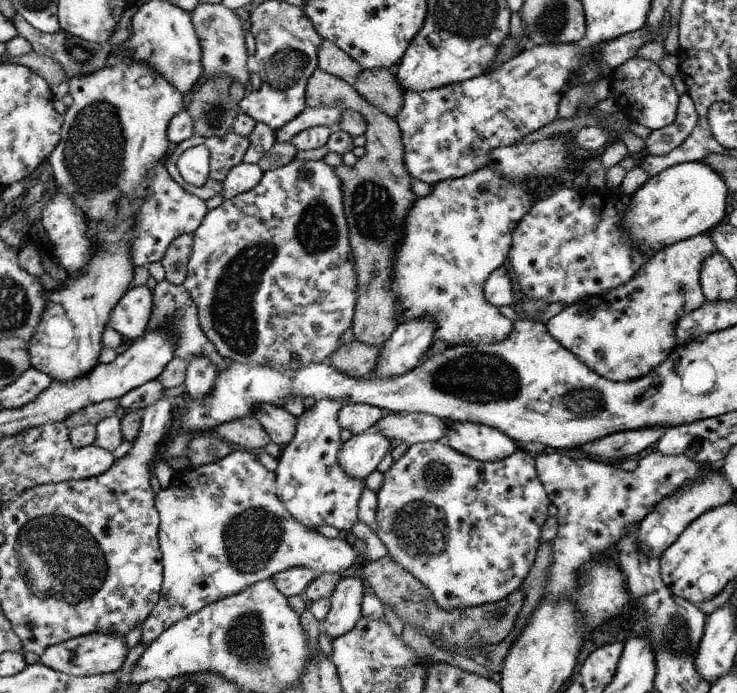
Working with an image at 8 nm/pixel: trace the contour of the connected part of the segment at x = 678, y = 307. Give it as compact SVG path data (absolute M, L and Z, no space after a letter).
M710 233L699 234L688 240L676 242L672 246L666 246L649 257L648 262L626 284L598 296L586 296L564 307L559 314L548 320L547 330L598 376L614 382L628 382L634 378L642 378L644 374L650 374L660 362L664 362L669 352L677 346L676 332L674 332L676 322L682 316L686 316L687 312L698 310L700 305L706 302L700 284L700 270L702 262L714 252L716 246L710 238Z

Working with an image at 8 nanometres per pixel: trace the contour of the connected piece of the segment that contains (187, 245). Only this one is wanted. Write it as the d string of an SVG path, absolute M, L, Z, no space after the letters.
M193 232L178 236L162 257L161 263L166 272L165 279L176 285L183 284L187 275L187 264L192 254Z

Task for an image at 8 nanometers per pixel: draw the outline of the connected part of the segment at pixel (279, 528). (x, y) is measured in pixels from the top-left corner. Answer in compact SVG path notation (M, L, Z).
M231 450L228 456L202 466L175 470L170 485L158 491L157 510L161 515L160 546L164 554L165 584L161 586L161 601L144 620L142 644L150 646L160 634L178 621L198 613L205 606L241 593L252 584L268 580L289 568L308 568L316 576L340 574L350 566L367 561L365 553L356 552L346 540L328 538L319 530L296 522L276 493L276 474L263 466L256 454L246 450Z

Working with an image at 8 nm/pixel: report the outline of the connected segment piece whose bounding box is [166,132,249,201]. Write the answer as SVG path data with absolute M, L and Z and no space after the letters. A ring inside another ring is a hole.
M235 132L225 134L223 137L204 138L194 136L177 144L174 152L166 160L166 168L173 179L177 183L183 184L190 194L206 201L221 193L226 175L233 166L243 162L244 154L246 154L248 147L249 140L247 137L240 136ZM198 145L208 148L210 160L208 180L206 180L206 184L202 188L185 185L184 178L177 170L178 158L182 156L182 153Z

